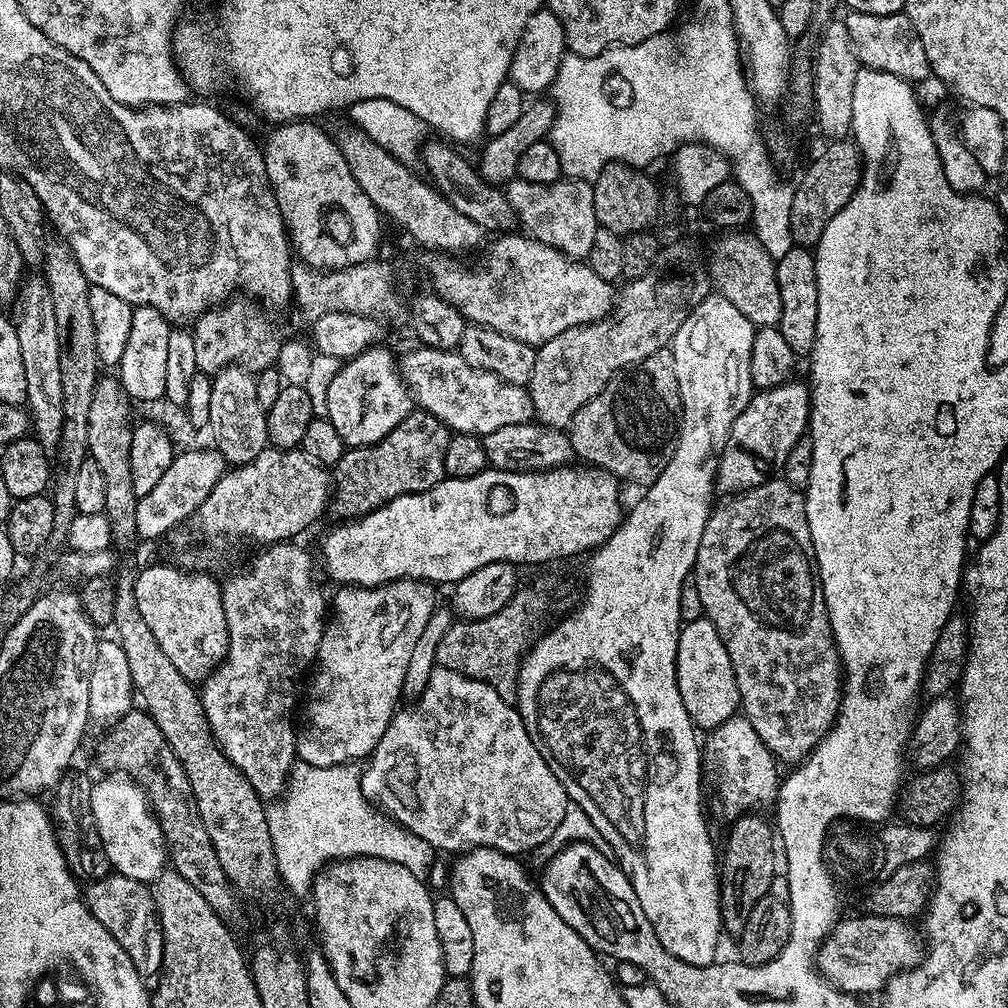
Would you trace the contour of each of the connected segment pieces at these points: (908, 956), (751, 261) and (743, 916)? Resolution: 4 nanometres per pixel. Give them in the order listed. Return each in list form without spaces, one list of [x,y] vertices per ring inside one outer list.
[[[859,915],[852,918],[846,916],[837,921],[827,938],[817,947],[816,964],[822,977],[830,981],[835,988],[849,995],[867,996],[866,994],[872,992],[883,991],[890,977],[920,963],[924,957],[924,944],[919,933],[916,934],[907,921],[889,916]]]
[[[732,230],[720,234],[712,244],[712,253],[707,253],[706,263],[712,287],[719,295],[726,297],[757,329],[775,328],[782,314],[782,294],[778,294],[776,281],[776,261],[758,242],[755,235],[744,230]]]
[[[745,813],[743,816],[737,817],[731,824],[733,824],[728,832],[728,838],[726,840],[726,844],[724,846],[724,854],[723,850],[720,856],[720,863],[718,866],[718,889],[719,889],[719,899],[718,903],[720,905],[720,921],[721,921],[721,929],[728,935],[732,935],[732,938],[738,938],[742,932],[744,926],[746,926],[746,920],[750,916],[750,911],[754,908],[756,902],[761,897],[769,895],[769,892],[773,889],[771,888],[772,882],[774,880],[774,876],[776,874],[776,856],[778,860],[778,854],[776,851],[776,835],[773,828],[773,825],[768,821],[768,823],[760,816],[759,813]]]

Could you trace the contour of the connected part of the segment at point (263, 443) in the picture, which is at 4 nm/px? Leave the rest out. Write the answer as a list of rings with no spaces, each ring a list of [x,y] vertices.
[[[223,368],[211,377],[210,418],[207,431],[212,432],[215,451],[229,465],[254,462],[264,448],[269,447],[268,417],[265,405],[260,405],[260,392],[256,389],[257,377],[241,368]]]

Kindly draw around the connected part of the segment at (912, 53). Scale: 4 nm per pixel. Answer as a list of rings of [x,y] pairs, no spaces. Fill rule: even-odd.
[[[848,12],[843,17],[846,30],[850,34],[850,42],[865,68],[873,68],[886,74],[894,74],[909,82],[929,79],[930,69],[926,50],[922,46],[922,38],[914,30],[910,18],[903,12],[898,14],[858,14]]]

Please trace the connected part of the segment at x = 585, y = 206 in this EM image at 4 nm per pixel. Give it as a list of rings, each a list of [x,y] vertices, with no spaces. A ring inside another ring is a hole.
[[[561,178],[553,184],[526,182],[522,179],[508,181],[506,197],[515,219],[533,240],[542,242],[570,258],[587,258],[598,221],[594,214],[594,190],[586,180]]]

